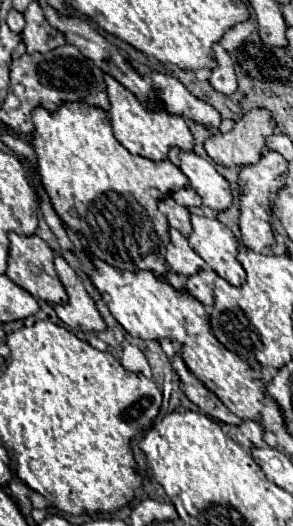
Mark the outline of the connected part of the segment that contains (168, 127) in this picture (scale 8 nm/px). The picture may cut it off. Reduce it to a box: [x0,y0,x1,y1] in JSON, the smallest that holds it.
[103,74,193,160]

